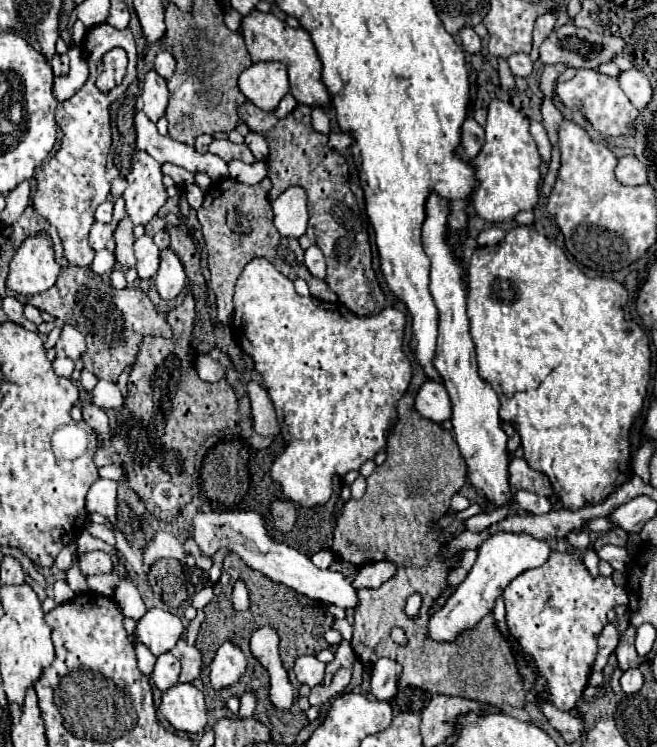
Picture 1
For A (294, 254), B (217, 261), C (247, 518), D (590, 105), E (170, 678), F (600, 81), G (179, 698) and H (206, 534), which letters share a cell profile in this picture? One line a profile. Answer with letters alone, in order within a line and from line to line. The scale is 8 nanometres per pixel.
A B
C H
D F
E
G

